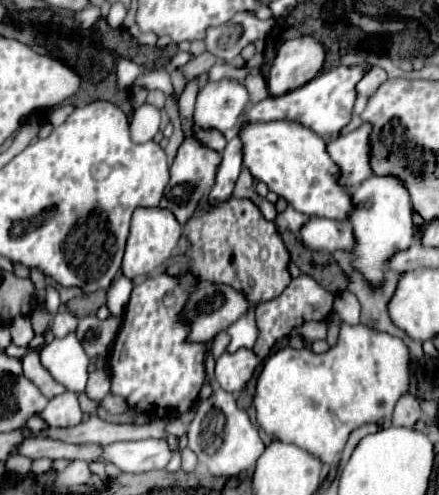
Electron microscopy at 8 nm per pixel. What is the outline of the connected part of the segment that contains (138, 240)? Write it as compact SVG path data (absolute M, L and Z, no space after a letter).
M161 207L135 209L133 219L131 219L131 233L127 239L125 257L121 265L123 275L129 277L131 281L137 281L139 277L159 271L165 265L165 261L177 251L179 241L181 241L181 225L177 223L171 211L165 211Z

